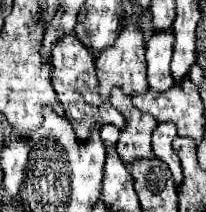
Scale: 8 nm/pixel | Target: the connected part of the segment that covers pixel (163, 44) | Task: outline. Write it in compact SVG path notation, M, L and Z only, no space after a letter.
M172 30L164 34L152 34L146 42L146 60L148 60L148 82L150 88L156 92L168 90L174 84L170 72L170 58L172 58Z

